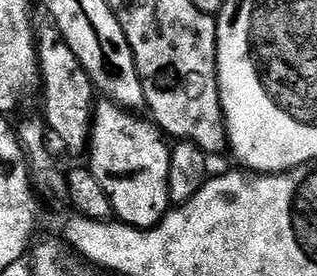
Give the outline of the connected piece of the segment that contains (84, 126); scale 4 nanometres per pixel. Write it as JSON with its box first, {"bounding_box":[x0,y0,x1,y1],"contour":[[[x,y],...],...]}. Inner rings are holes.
{"bounding_box":[39,35,97,148],"contour":[[[54,35],[42,37],[39,49],[41,69],[41,96],[47,99],[47,124],[54,135],[63,139],[70,148],[88,147],[93,125],[93,113],[97,107],[97,91],[89,74],[70,46]],[[96,98],[96,100],[95,100]]]}

